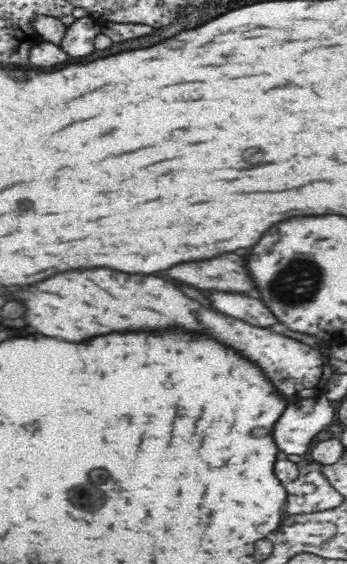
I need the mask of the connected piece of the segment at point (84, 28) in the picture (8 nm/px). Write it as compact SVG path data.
M90 16L76 19L64 32L61 47L70 57L86 57L94 51L94 37L101 33L101 26Z

